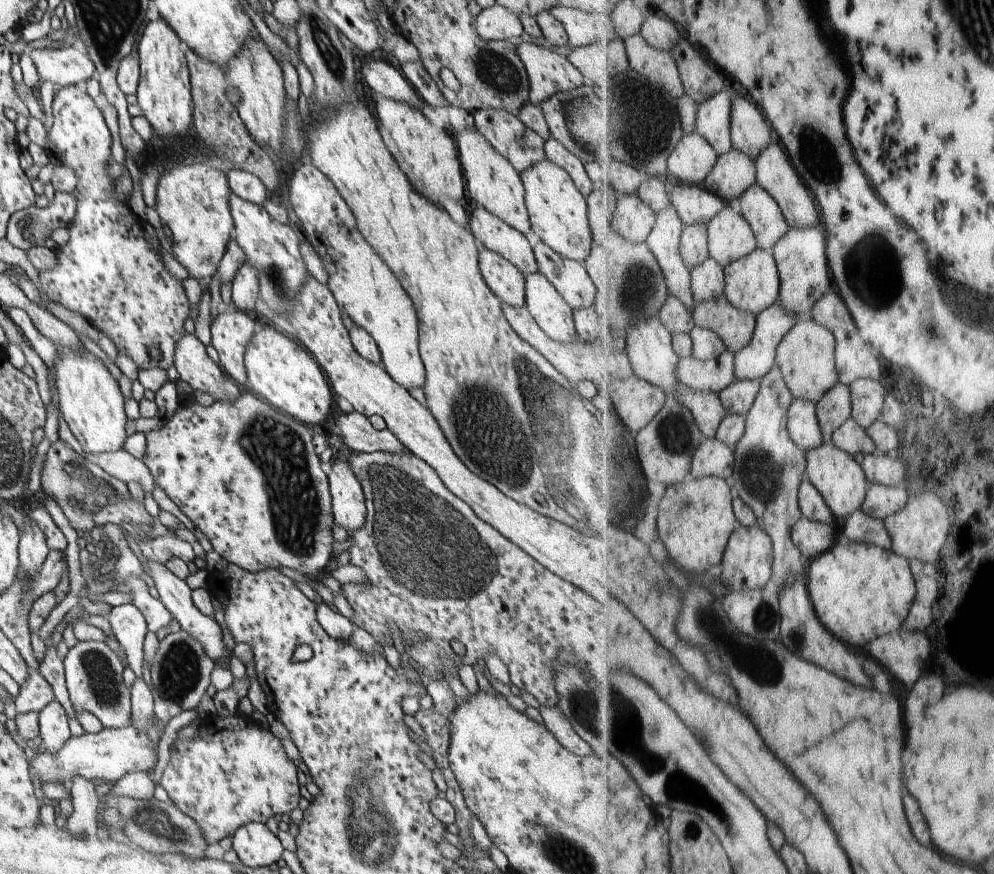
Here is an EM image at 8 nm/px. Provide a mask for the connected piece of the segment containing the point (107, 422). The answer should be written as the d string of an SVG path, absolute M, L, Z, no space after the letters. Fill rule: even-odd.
M56 343L55 347L58 357L53 367L56 370L58 409L72 434L80 441L84 454L89 456L123 449L124 441L127 439L124 430L127 414L118 381L104 362L88 349L72 349L59 343Z

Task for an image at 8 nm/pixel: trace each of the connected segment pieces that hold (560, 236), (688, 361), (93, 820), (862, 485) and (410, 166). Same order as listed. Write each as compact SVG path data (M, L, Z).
M546 158L521 172L525 203L531 227L540 241L562 256L584 262L593 246L585 196L570 178L567 170Z
M728 350L718 358L710 360L702 360L695 354L682 357L677 368L677 377L688 388L721 393L738 381L735 356L734 351Z
M74 777L70 795L73 802L72 814L67 818L68 832L75 837L93 835L98 829L99 797L94 784L84 777Z
M826 442L820 448L809 451L808 478L824 493L838 517L850 518L863 508L873 482L858 456L842 450L833 442Z
M380 96L376 100L376 110L383 138L416 190L434 204L443 196L460 201L464 196L464 179L453 136L434 127L418 107L404 101Z

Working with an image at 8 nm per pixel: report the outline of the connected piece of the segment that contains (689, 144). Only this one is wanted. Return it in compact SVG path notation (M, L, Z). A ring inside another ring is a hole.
M699 130L688 133L671 158L671 172L688 183L704 184L721 160L721 152Z

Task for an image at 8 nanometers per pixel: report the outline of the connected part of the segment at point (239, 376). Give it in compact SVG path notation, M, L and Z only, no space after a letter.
M222 307L218 315L211 320L211 344L221 360L219 366L233 381L244 384L247 374L244 355L250 337L258 326L246 311L235 307Z

